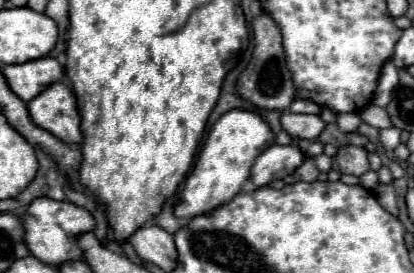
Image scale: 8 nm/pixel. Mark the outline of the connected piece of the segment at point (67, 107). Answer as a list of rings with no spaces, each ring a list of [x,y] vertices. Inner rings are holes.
[[[61,82],[51,84],[45,92],[33,98],[29,104],[31,120],[63,140],[65,144],[81,144],[81,116],[77,110],[77,98],[73,90]]]

